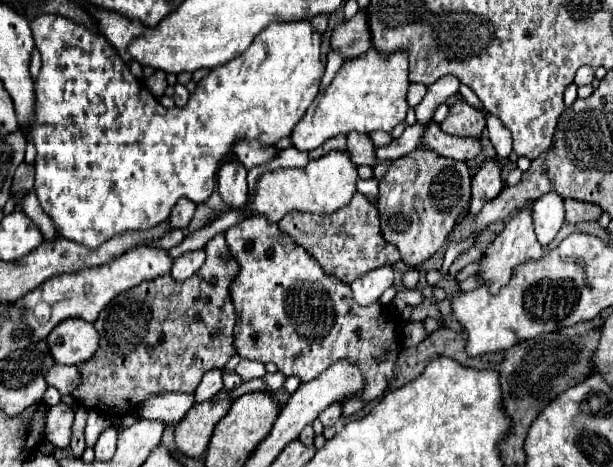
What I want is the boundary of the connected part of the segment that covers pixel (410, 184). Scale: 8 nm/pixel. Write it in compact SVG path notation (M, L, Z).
M416 148L394 160L388 174L380 180L378 210L382 236L398 248L404 264L420 266L440 250L456 218L470 202L470 180L472 176L466 162L436 156L436 152L426 148Z

